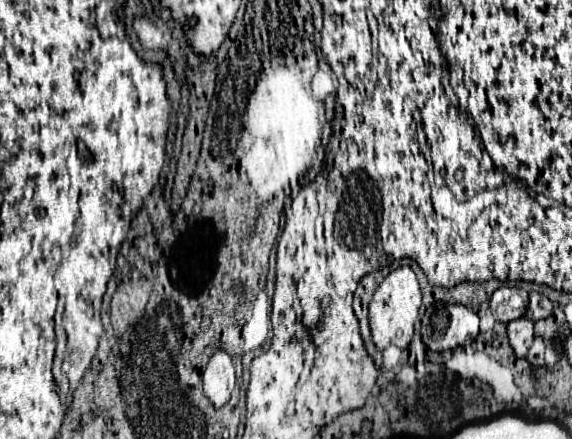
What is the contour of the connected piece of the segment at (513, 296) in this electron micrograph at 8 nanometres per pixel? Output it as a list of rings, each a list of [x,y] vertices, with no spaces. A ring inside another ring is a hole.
[[[500,287],[490,299],[490,311],[502,323],[522,319],[528,311],[528,291],[518,287]]]

